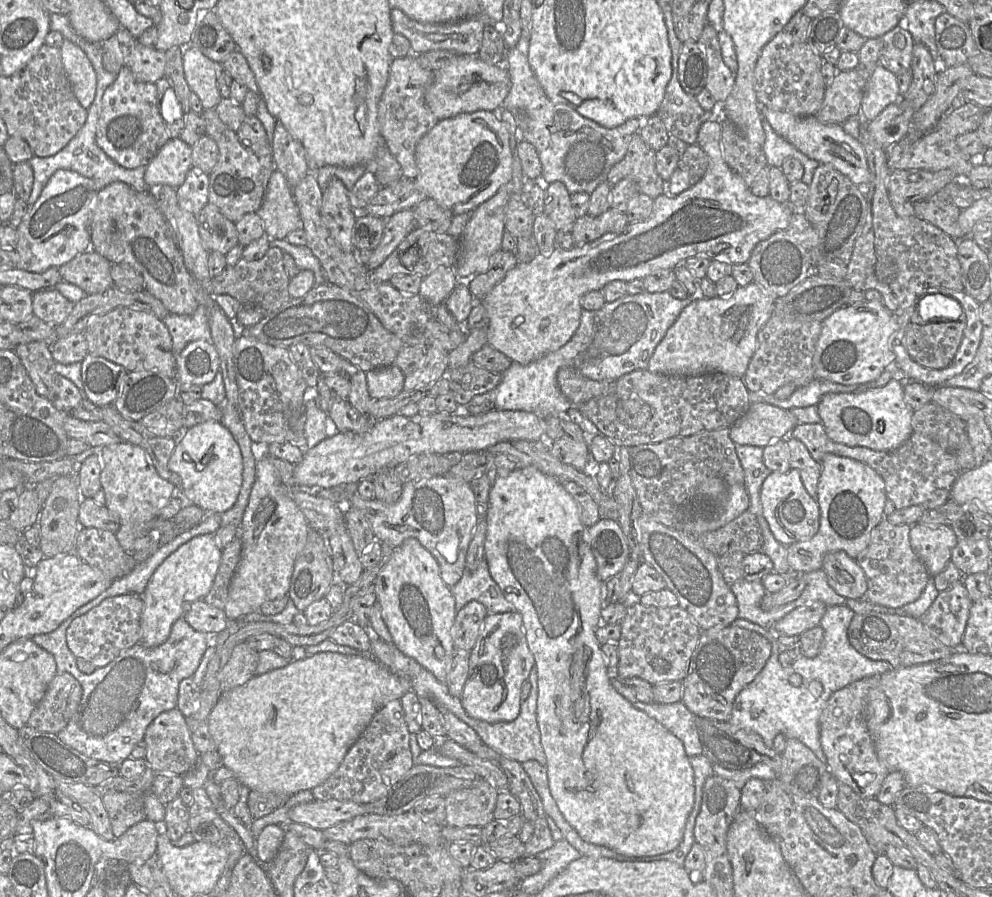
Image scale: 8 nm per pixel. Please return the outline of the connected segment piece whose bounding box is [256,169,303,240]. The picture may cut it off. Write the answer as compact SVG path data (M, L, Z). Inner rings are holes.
M278 169L272 172L256 213L262 219L265 234L270 240L283 240L290 232L303 228L292 189Z

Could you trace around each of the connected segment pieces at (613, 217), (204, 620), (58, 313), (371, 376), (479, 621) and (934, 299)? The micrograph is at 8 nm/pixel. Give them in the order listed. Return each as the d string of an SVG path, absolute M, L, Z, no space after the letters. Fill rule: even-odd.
M609 208L598 216L577 218L571 231L575 245L584 245L606 234L619 234L629 225L625 213Z
M203 600L193 602L182 617L194 630L216 635L230 623L225 611L207 604Z
M56 288L32 293L33 315L56 327L65 321L73 305Z
M398 366L377 368L365 372L367 390L372 399L390 399L403 391L404 374Z
M478 601L468 602L457 612L452 628L455 651L466 650L471 652L487 615L486 607Z
M938 292L922 297L918 301L917 312L918 314L914 314L910 321L920 324L931 321L957 320L963 314L963 308L956 299Z

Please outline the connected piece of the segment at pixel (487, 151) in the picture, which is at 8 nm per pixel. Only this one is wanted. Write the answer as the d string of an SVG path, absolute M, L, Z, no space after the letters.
M486 110L461 113L452 118L439 120L417 143L415 160L418 175L414 181L426 198L435 200L441 207L450 210L453 216L472 213L512 178L513 153L508 125L495 114L495 111Z

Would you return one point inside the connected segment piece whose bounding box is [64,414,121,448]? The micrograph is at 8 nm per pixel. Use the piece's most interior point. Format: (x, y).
(97, 434)

